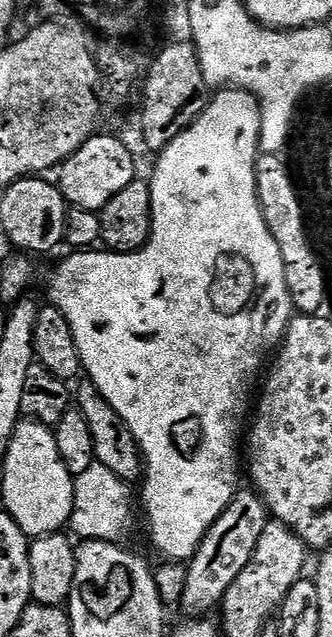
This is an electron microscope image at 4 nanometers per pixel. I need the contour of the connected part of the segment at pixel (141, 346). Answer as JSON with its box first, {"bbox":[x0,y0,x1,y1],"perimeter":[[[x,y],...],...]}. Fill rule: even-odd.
{"bbox":[48,87,295,563],"perimeter":[[[232,87],[222,88],[220,91],[212,94],[209,105],[203,111],[203,115],[199,115],[199,119],[195,123],[191,123],[191,127],[187,127],[176,137],[175,140],[167,146],[166,149],[160,150],[157,161],[157,170],[151,176],[151,184],[149,190],[151,191],[151,199],[153,200],[153,232],[149,235],[149,241],[142,249],[137,250],[136,253],[115,253],[112,251],[100,251],[101,253],[93,253],[97,251],[73,251],[70,252],[70,257],[66,261],[61,261],[57,265],[57,270],[49,277],[49,298],[48,304],[53,305],[59,311],[63,311],[63,315],[67,319],[67,323],[71,327],[71,331],[75,335],[75,347],[79,347],[79,355],[81,356],[81,364],[84,372],[87,374],[88,380],[93,382],[93,386],[97,388],[103,396],[107,399],[107,403],[111,403],[111,407],[115,407],[118,417],[127,426],[133,438],[137,440],[141,447],[141,455],[143,458],[143,482],[145,486],[141,489],[141,497],[139,493],[139,505],[145,508],[145,517],[149,521],[153,521],[149,525],[149,533],[153,536],[153,541],[157,544],[159,552],[173,563],[185,563],[189,558],[195,555],[195,551],[199,547],[199,543],[203,539],[203,535],[207,535],[207,531],[215,523],[215,519],[219,519],[219,515],[223,515],[223,511],[231,503],[231,499],[239,491],[237,485],[237,476],[242,476],[243,465],[237,462],[237,432],[241,429],[241,420],[245,416],[248,418],[251,413],[251,401],[249,405],[249,396],[253,393],[253,384],[262,376],[263,370],[266,368],[267,362],[270,360],[271,354],[280,346],[281,342],[285,340],[285,333],[289,330],[289,322],[295,316],[293,307],[293,299],[289,294],[289,287],[287,285],[287,275],[285,274],[285,264],[283,263],[283,255],[279,251],[279,243],[275,243],[275,239],[271,235],[271,231],[265,222],[265,216],[261,210],[261,204],[257,198],[257,158],[259,156],[259,146],[261,144],[261,107],[262,104],[257,100],[253,94],[248,93],[246,89],[234,89]]]}

